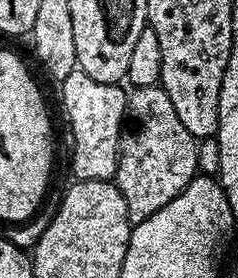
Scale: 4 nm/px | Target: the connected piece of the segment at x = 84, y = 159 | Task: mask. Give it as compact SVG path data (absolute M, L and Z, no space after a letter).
M78 70L70 72L61 81L63 88L63 112L71 123L71 172L76 181L109 180L114 181L117 162L119 161L119 141L125 131L128 93L122 92L119 84L97 82L97 78L89 78L89 74Z

